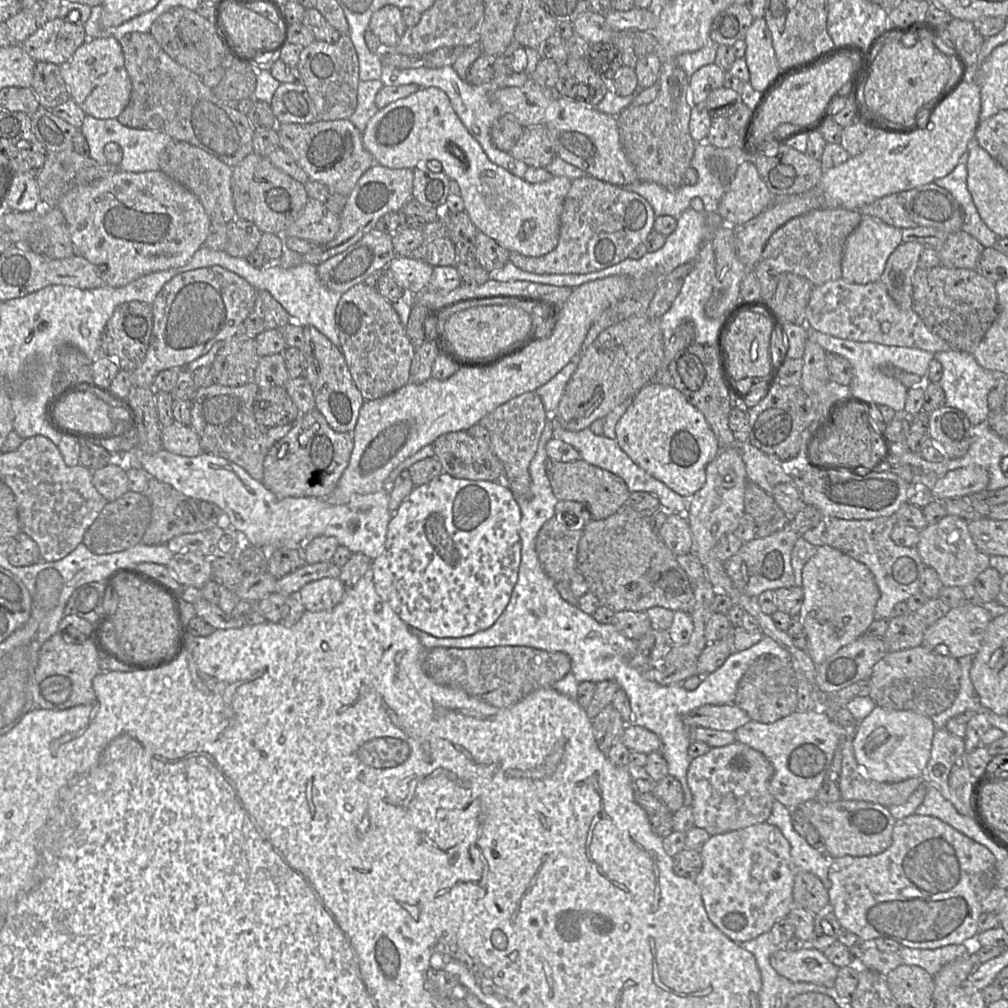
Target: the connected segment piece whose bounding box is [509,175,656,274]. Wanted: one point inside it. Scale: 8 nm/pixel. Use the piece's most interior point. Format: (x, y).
(601, 223)

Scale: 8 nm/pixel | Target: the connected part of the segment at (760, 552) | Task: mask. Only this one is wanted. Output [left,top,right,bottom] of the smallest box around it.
[724,505,822,598]

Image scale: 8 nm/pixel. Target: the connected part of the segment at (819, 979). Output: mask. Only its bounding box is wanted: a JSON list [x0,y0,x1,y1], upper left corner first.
[770,944,839,988]

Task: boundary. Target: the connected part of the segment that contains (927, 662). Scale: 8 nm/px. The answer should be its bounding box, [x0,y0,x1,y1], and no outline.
[867,645,961,717]

